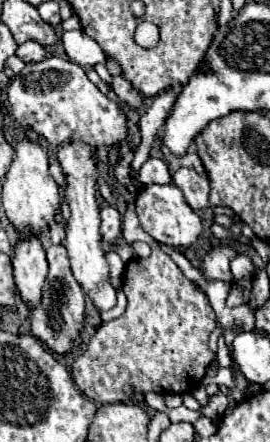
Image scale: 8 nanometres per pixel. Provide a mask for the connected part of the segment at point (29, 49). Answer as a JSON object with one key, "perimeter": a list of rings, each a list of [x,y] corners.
{"perimeter":[[[25,41],[23,45],[19,45],[17,55],[19,55],[23,61],[37,63],[37,61],[43,61],[43,59],[45,59],[45,47],[37,45],[35,41]]]}

